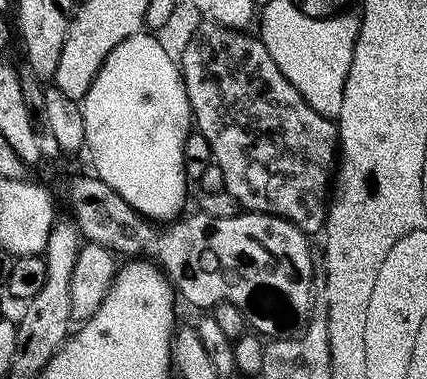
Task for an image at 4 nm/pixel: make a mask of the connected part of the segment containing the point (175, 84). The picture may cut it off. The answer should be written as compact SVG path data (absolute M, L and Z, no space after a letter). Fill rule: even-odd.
M140 32L133 34L127 39L123 39L118 46L106 56L102 66L98 70L98 74L94 78L94 82L90 86L90 90L84 96L81 102L81 111L83 112L83 124L85 125L85 145L87 147L87 155L93 161L92 173L96 177L101 178L110 188L114 189L131 206L138 211L142 217L150 220L156 220L158 223L165 224L170 220L176 219L179 212L185 206L185 202L181 198L177 198L185 190L187 179L185 177L185 138L191 133L191 111L189 109L189 97L185 91L185 81L181 79L181 71L178 63L171 55L165 51L166 43L161 41L152 33Z

